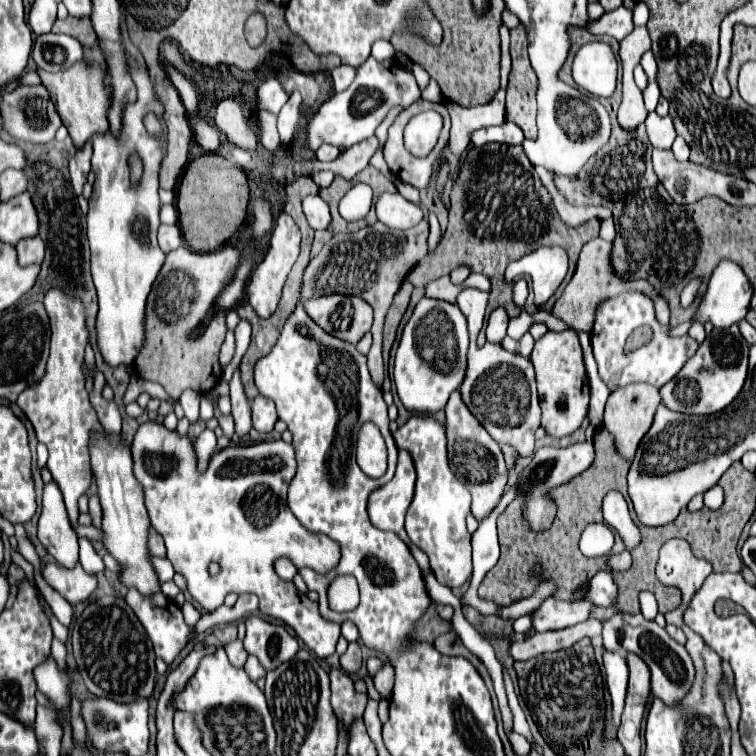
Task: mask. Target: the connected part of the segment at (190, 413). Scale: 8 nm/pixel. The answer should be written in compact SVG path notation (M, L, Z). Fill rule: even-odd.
M186 390L180 396L180 404L184 408L184 416L190 420L190 424L194 424L200 418L200 414L198 414L198 410L200 410L200 394L192 392L192 390Z

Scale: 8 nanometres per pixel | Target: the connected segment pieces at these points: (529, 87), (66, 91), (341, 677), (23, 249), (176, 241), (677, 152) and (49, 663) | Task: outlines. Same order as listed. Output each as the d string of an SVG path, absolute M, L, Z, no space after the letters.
M520 24L518 28L510 30L512 70L508 78L508 90L506 90L506 112L508 112L508 120L512 120L522 129L525 138L535 139L538 78L536 78L536 72L532 70L527 49L526 28Z
M76 62L74 66L58 72L58 74L44 74L40 72L42 84L48 88L50 98L62 118L62 124L68 128L68 134L74 140L74 146L80 148L82 144L86 144L94 134L98 132L106 132L110 128L108 124L108 108L110 108L110 100L112 100L112 88L106 84L106 76L108 76L108 68L100 66L96 62Z
M330 668L330 684L332 684L332 708L348 728L354 716L362 716L366 708L366 694L358 694L354 690L352 678L340 668Z
M40 236L34 238L26 238L20 240L16 244L16 252L18 252L18 264L20 266L28 266L28 264L40 264L44 260L44 242Z
M162 224L160 230L158 230L158 240L160 240L160 248L162 248L164 254L168 254L174 248L178 248L178 246L184 244L182 232L180 232L180 228L176 224L172 224L172 226L164 226Z
M678 136L678 138L674 140L674 144L672 144L672 152L674 152L674 158L676 158L676 160L688 160L688 154L690 154L686 142L684 142L680 136Z
M48 658L44 664L40 664L36 670L36 682L38 690L46 694L54 702L54 710L58 712L62 706L70 702L70 678L66 670L58 670L52 658Z

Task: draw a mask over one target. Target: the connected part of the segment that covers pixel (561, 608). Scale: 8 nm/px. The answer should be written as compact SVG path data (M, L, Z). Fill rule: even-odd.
M548 598L534 616L534 630L536 632L548 632L548 630L562 630L568 626L574 626L578 622L584 622L590 618L594 604L590 600L556 600Z

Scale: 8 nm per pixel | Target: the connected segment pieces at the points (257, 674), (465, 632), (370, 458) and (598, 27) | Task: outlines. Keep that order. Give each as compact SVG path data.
M248 655L244 669L249 678L254 682L266 675L266 670L261 666L258 658L254 655Z
M456 598L456 602L450 602L450 606L454 606L454 618L452 618L452 624L454 624L454 630L460 634L460 638L464 640L464 646L476 654L488 668L490 676L492 676L492 682L494 682L494 690L496 690L496 696L498 696L498 704L500 704L500 712L502 712L502 722L504 722L504 732L510 734L512 732L512 710L508 706L508 698L506 698L506 690L504 690L504 676L502 676L502 664L498 662L496 654L494 654L494 648L488 640L484 640L480 636L480 632L476 632L462 616L460 612L460 602Z
M366 422L358 432L358 466L366 476L382 476L386 472L386 444L376 424Z
M620 6L612 12L604 12L598 20L590 20L586 24L586 30L594 36L602 36L602 34L608 34L612 38L616 38L618 42L628 36L632 30L634 30L634 24L632 24L632 12L626 8L626 6Z

